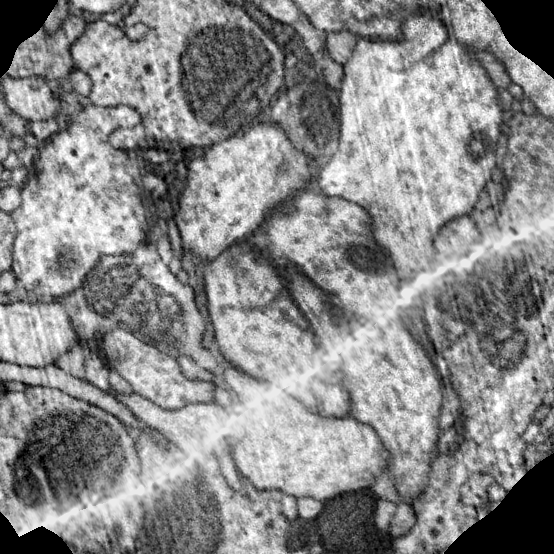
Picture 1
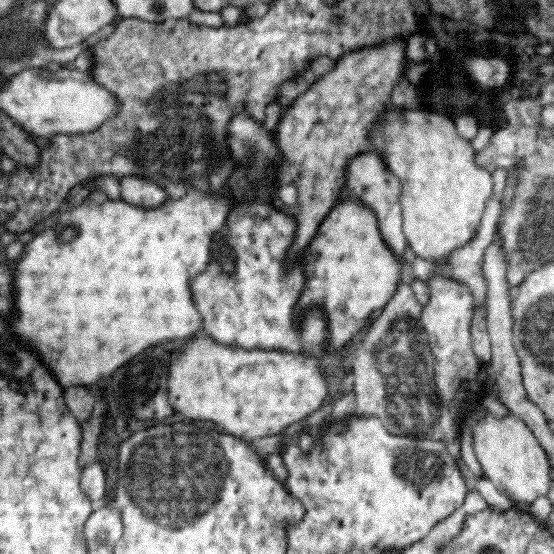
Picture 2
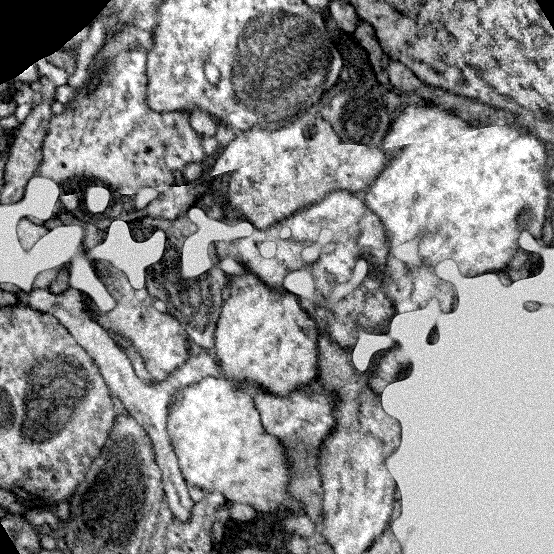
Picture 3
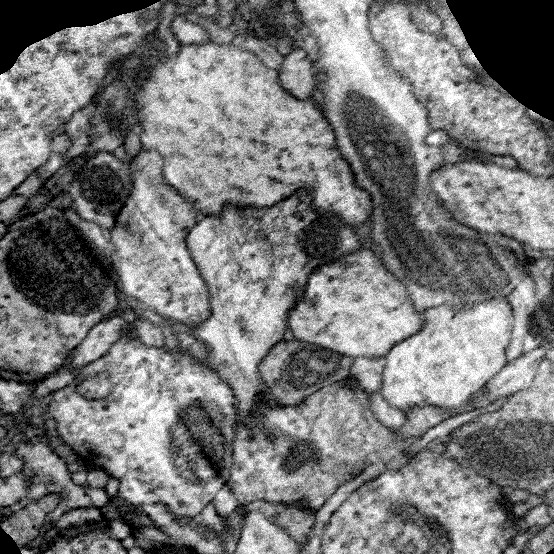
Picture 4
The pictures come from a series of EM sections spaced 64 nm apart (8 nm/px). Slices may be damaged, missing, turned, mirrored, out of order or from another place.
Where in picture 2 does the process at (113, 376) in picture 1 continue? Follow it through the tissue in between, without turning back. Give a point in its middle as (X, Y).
(482, 347)

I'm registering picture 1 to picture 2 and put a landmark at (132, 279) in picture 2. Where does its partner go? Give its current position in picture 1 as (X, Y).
(400, 171)

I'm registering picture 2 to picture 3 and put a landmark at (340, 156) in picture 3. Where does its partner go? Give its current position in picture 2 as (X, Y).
(198, 377)

